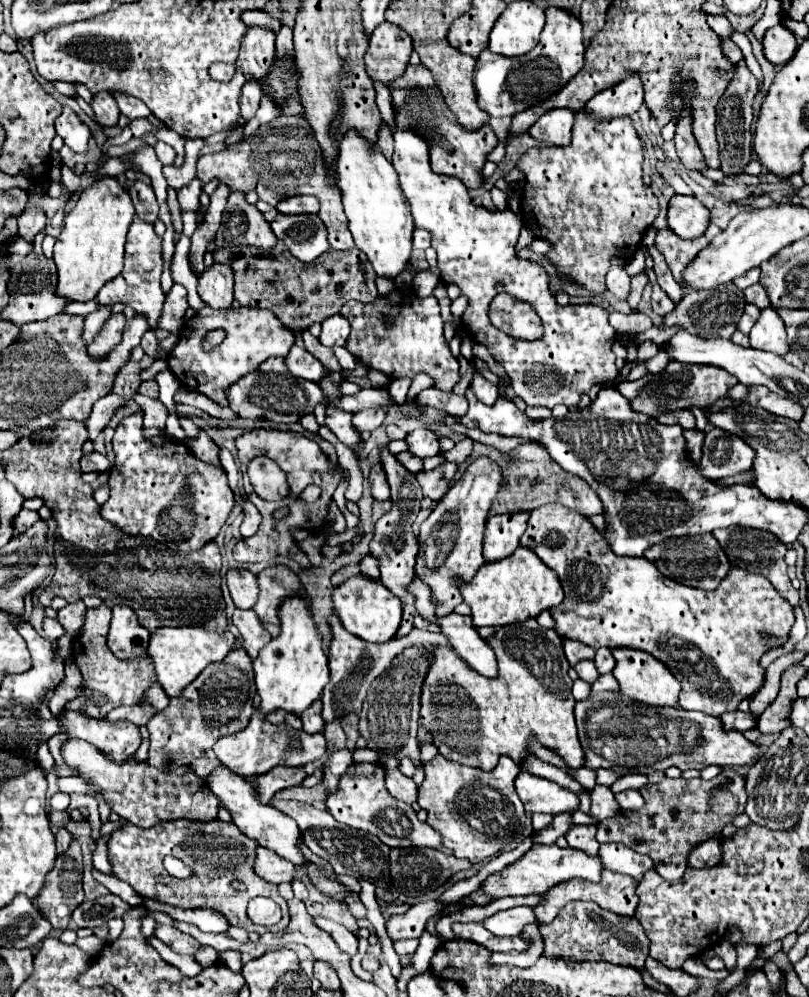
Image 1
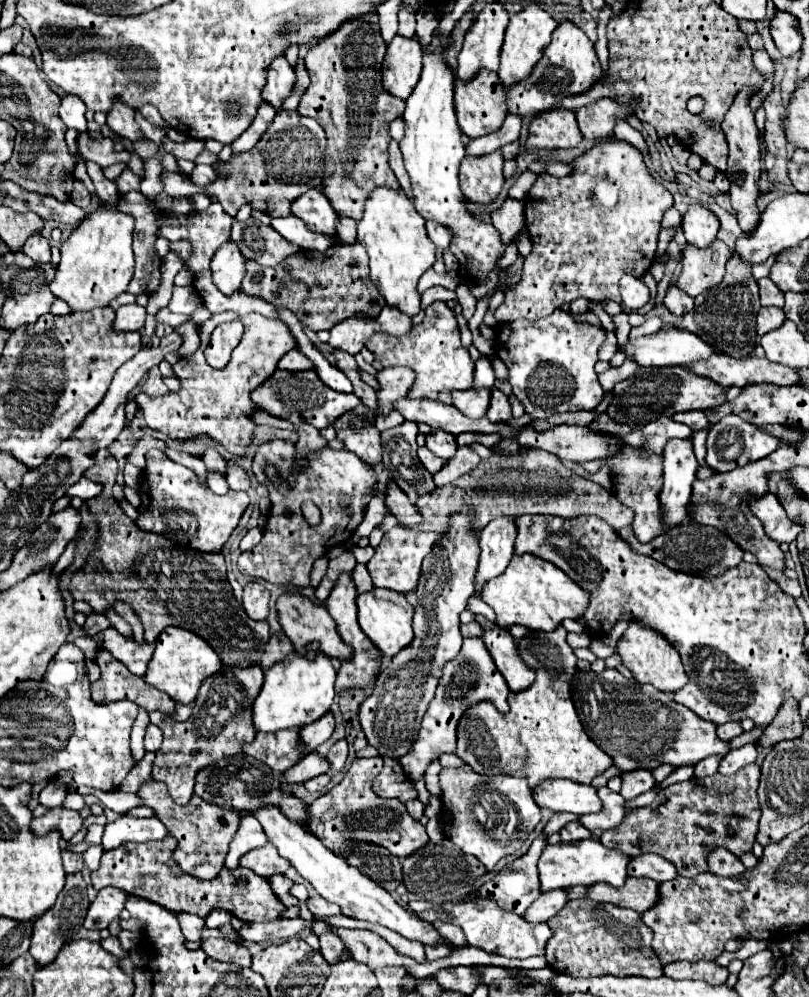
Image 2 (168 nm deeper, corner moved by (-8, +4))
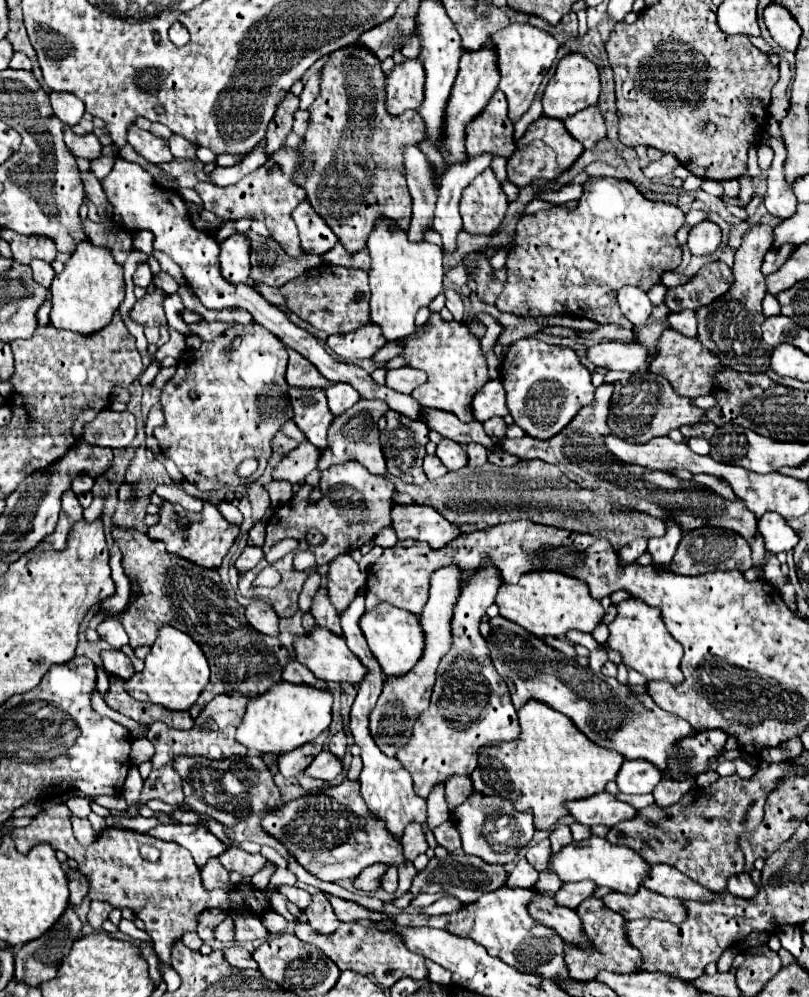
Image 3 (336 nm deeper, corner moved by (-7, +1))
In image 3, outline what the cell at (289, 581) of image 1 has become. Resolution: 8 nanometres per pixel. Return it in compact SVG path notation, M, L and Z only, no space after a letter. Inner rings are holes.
M314 626L310 632L294 636L294 652L296 652L296 660L300 660L300 664L308 666L320 680L326 680L326 682L358 684L366 672L366 668L360 664L360 660L356 656L352 656L350 648L344 644L344 636L332 634L328 628L322 628L322 626Z

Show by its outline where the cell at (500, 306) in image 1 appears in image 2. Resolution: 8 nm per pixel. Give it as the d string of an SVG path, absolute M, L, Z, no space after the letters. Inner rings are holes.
M603 139L575 159L573 165L573 175L563 179L541 173L525 199L525 229L531 235L533 249L523 261L519 283L505 289L505 301L495 309L497 323L509 323L521 317L541 319L579 297L595 303L609 299L621 303L619 279L623 275L643 277L655 261L661 219L673 207L673 195L647 173L641 153L627 141Z

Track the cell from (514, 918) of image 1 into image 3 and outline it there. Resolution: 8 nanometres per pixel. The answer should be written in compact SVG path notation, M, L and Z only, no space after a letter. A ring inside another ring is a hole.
M590 880L574 882L574 884L562 884L562 888L552 898L558 906L566 906L566 908L574 910L584 898L592 896L594 888L596 888L596 884L592 884Z

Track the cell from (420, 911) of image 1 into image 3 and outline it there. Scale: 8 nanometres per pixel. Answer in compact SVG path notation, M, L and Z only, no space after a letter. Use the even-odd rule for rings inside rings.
M532 890L532 900L528 904L528 914L536 922L556 930L564 938L564 942L584 946L586 950L592 948L588 944L588 940L584 940L584 936L582 936L582 924L580 924L580 918L576 916L576 912L568 910L568 908L556 908L548 894Z

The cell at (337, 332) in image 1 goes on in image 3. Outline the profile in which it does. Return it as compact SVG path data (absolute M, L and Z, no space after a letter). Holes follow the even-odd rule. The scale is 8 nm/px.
M366 324L364 328L358 328L356 332L348 332L348 334L332 334L326 340L330 350L344 360L370 358L386 342L388 340L384 340L382 328L378 324Z

